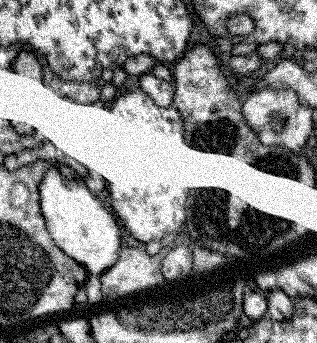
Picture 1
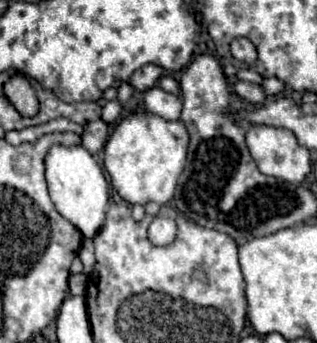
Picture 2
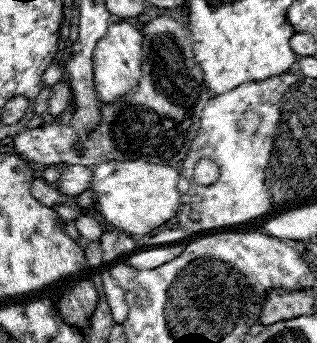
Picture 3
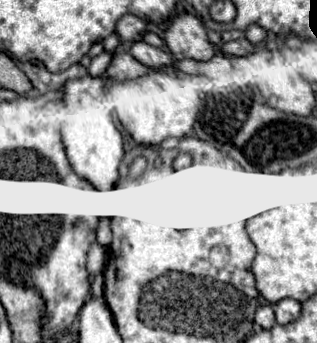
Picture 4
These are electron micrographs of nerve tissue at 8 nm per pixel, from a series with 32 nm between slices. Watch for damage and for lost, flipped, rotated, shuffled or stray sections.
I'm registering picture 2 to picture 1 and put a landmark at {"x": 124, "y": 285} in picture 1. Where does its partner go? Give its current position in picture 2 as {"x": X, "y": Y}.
{"x": 115, "y": 250}

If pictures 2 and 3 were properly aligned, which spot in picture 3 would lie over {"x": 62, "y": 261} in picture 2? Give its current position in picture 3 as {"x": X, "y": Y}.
{"x": 230, "y": 241}

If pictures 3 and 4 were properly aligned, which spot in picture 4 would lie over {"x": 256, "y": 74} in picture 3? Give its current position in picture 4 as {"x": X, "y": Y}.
{"x": 262, "y": 262}

